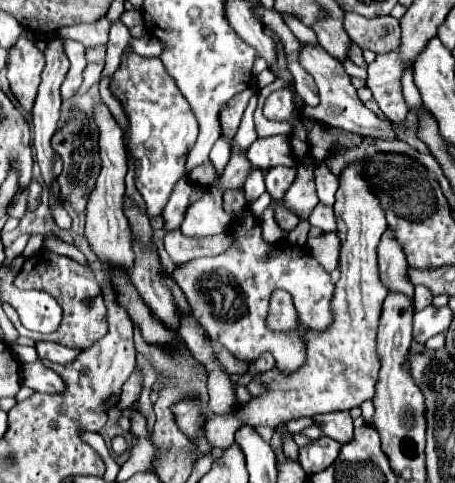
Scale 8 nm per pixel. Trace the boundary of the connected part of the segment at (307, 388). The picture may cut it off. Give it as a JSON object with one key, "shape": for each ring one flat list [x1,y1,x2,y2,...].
{"shape":[[361,161,345,167,335,197,335,233,341,241,341,277,335,285,335,293,331,299,331,325,325,331,303,329,301,339,305,343,307,357,297,371,285,373,279,367,273,367,269,371,255,373,253,380,265,384,265,393,251,397,247,403,241,403,233,413,211,413,207,417,203,431,211,449,227,449,233,443,235,431,243,425,249,425,253,429,261,425,275,429,277,425,287,423,291,419,313,417,317,413,329,411,347,411,351,407,359,407,365,399,373,397,373,387,379,371,375,335,381,305,387,297,387,289,383,289,377,273,377,245,387,229,387,221,383,217,383,211,379,209,379,201,367,189,367,183,359,173,359,165]]}

